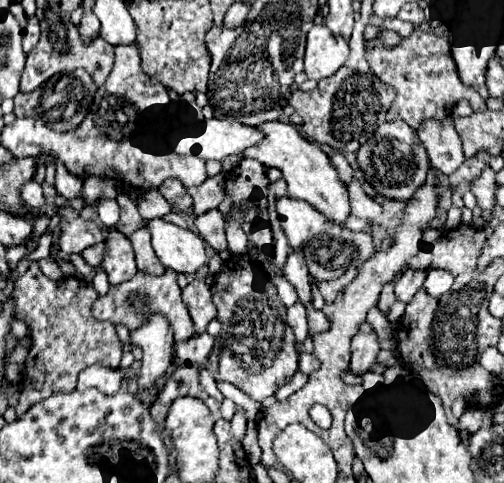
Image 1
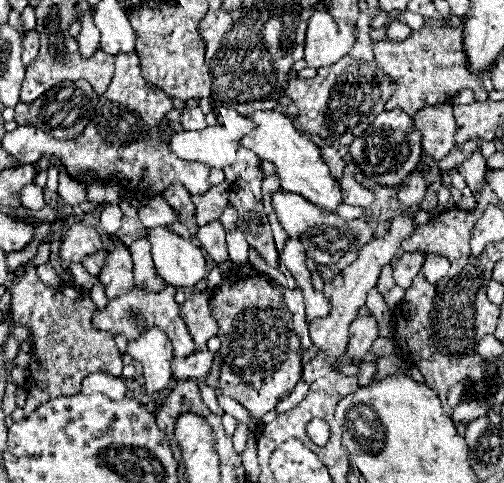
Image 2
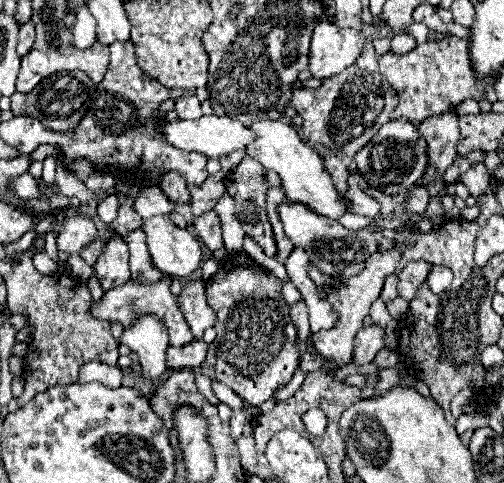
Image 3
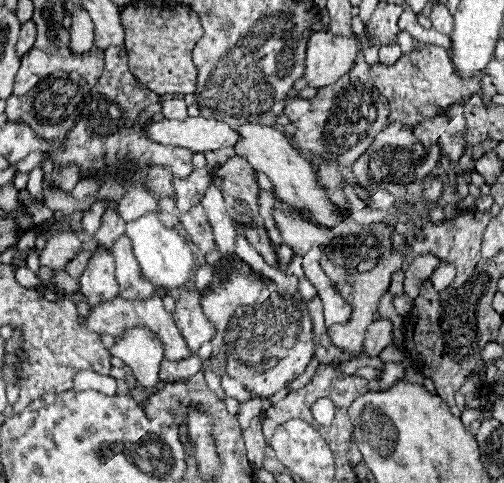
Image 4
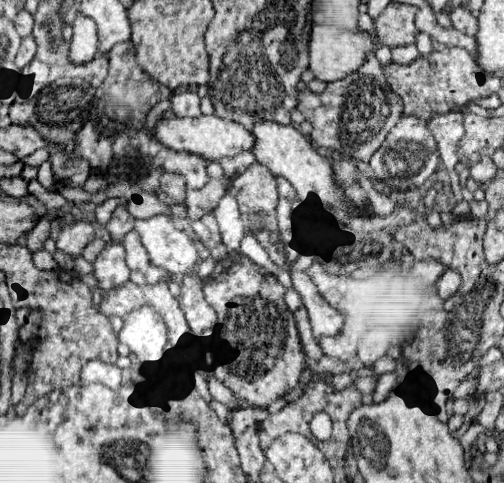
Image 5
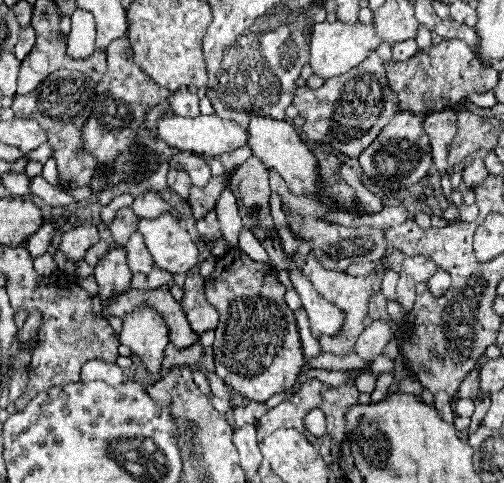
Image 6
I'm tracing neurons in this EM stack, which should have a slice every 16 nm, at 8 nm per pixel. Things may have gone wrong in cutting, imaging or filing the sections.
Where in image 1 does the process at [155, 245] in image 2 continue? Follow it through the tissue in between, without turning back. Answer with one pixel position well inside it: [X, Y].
[180, 250]

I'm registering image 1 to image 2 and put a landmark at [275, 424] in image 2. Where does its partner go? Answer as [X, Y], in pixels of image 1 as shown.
[277, 409]

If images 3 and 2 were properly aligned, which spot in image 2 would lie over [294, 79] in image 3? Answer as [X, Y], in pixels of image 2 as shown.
[290, 69]

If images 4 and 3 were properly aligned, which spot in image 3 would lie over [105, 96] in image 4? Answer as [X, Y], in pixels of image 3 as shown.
[113, 92]

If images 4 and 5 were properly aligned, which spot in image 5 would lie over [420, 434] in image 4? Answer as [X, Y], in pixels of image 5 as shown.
[409, 443]

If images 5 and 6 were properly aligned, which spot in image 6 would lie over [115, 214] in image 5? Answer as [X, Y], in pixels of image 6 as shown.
[120, 214]

